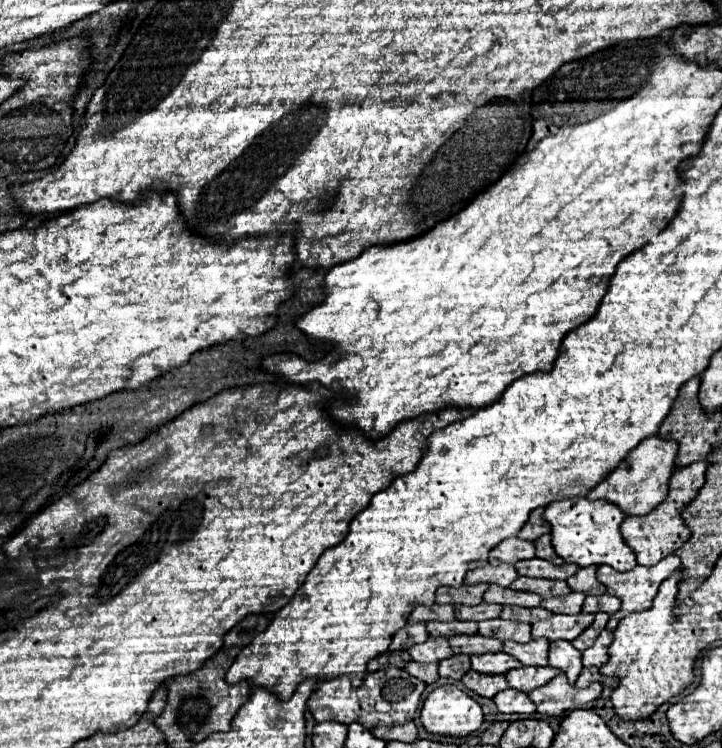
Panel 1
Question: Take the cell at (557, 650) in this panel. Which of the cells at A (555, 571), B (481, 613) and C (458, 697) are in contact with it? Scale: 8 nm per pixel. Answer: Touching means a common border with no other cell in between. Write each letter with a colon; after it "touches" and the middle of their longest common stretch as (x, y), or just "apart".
A: apart
B: apart
C: apart

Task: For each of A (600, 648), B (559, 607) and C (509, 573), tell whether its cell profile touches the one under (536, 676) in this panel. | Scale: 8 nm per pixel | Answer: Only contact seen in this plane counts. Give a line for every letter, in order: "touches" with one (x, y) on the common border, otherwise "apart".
A: apart
B: apart
C: apart

